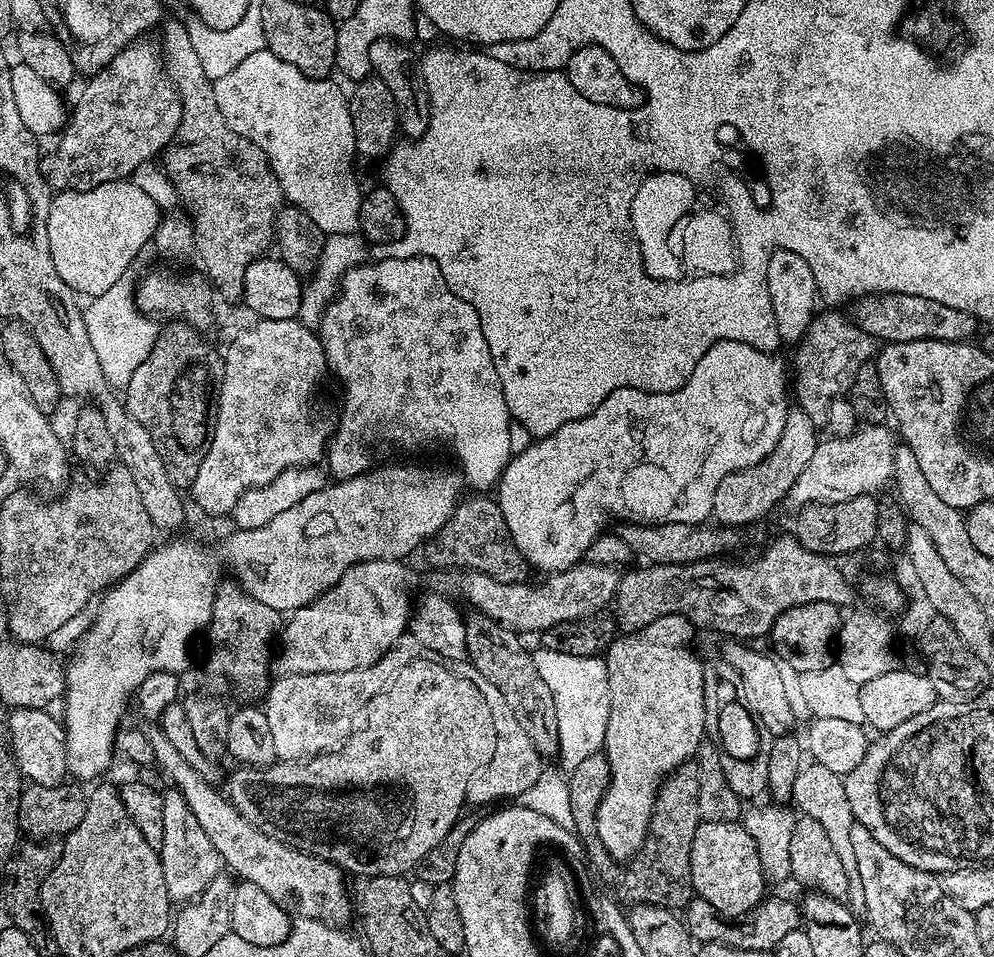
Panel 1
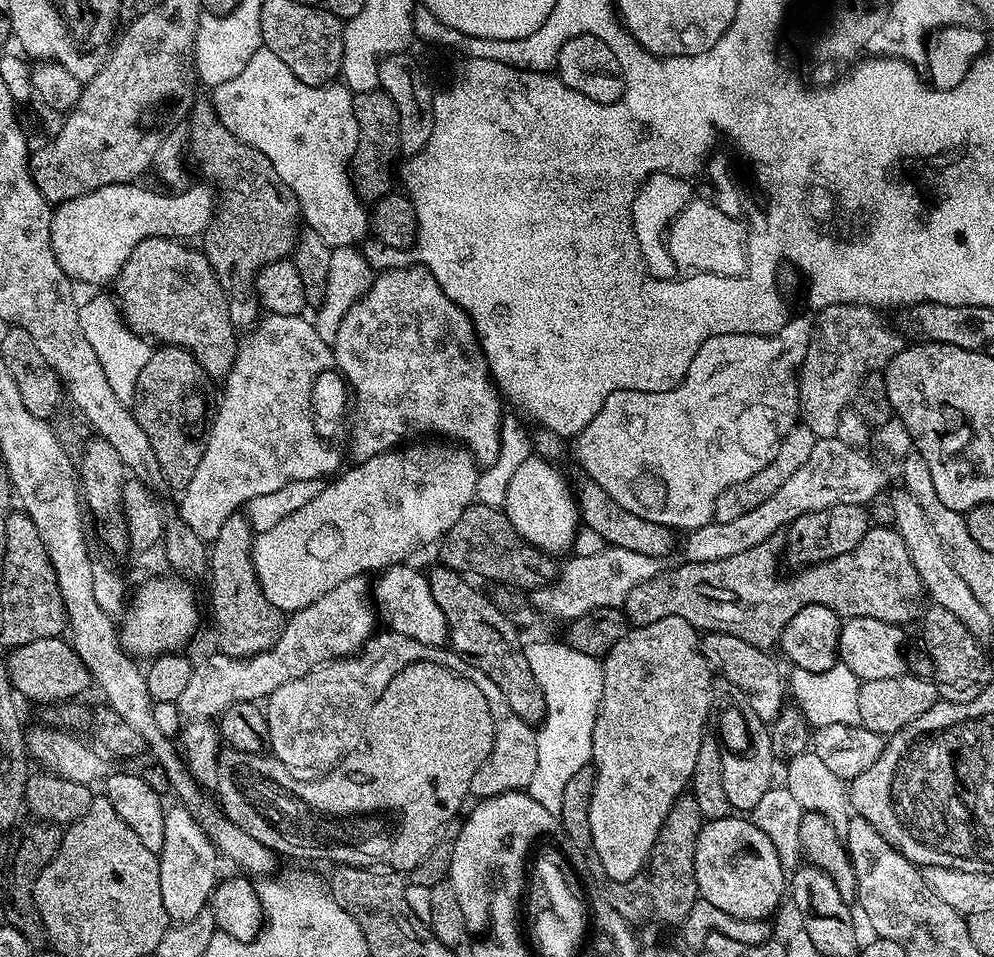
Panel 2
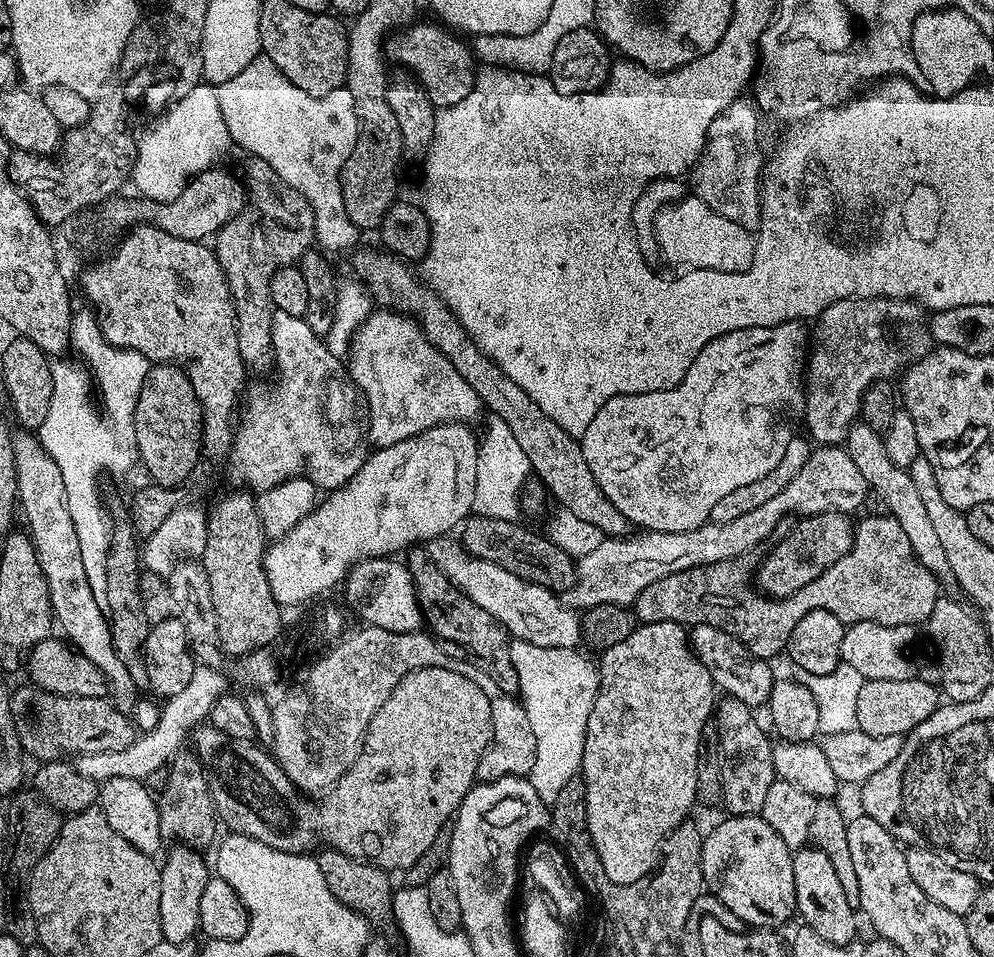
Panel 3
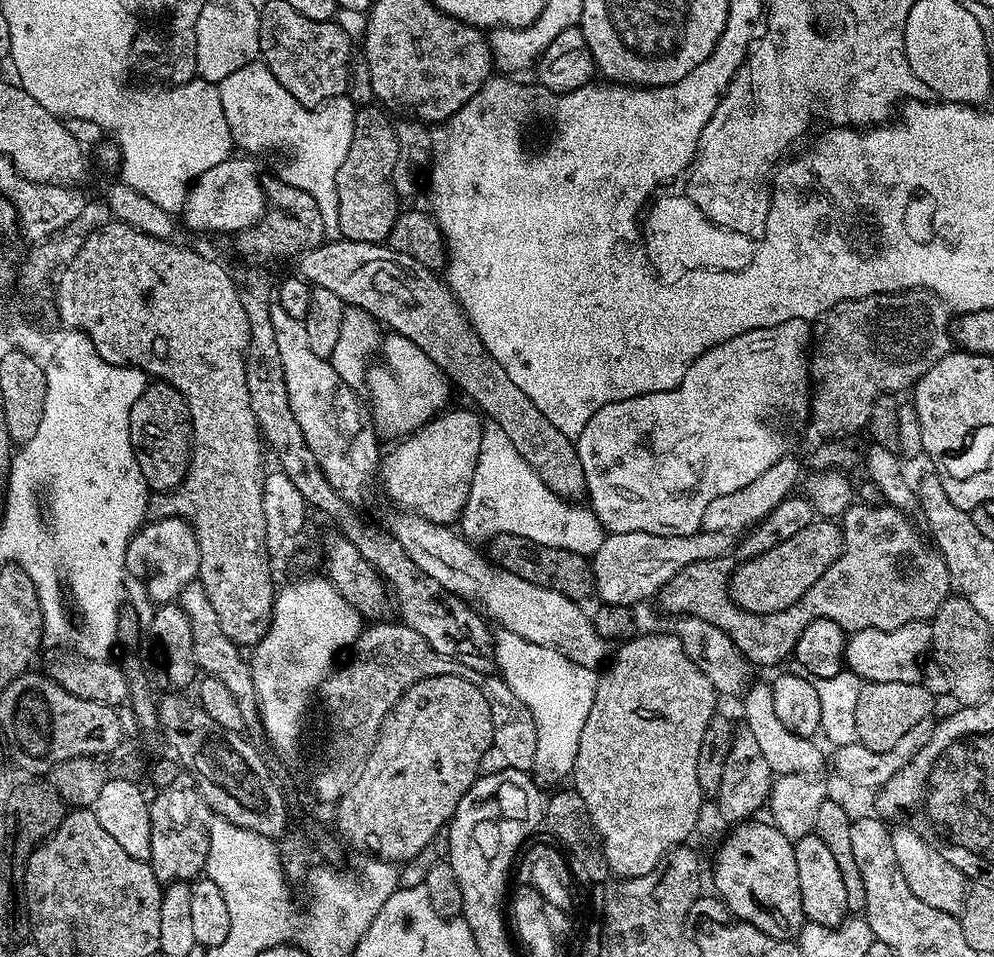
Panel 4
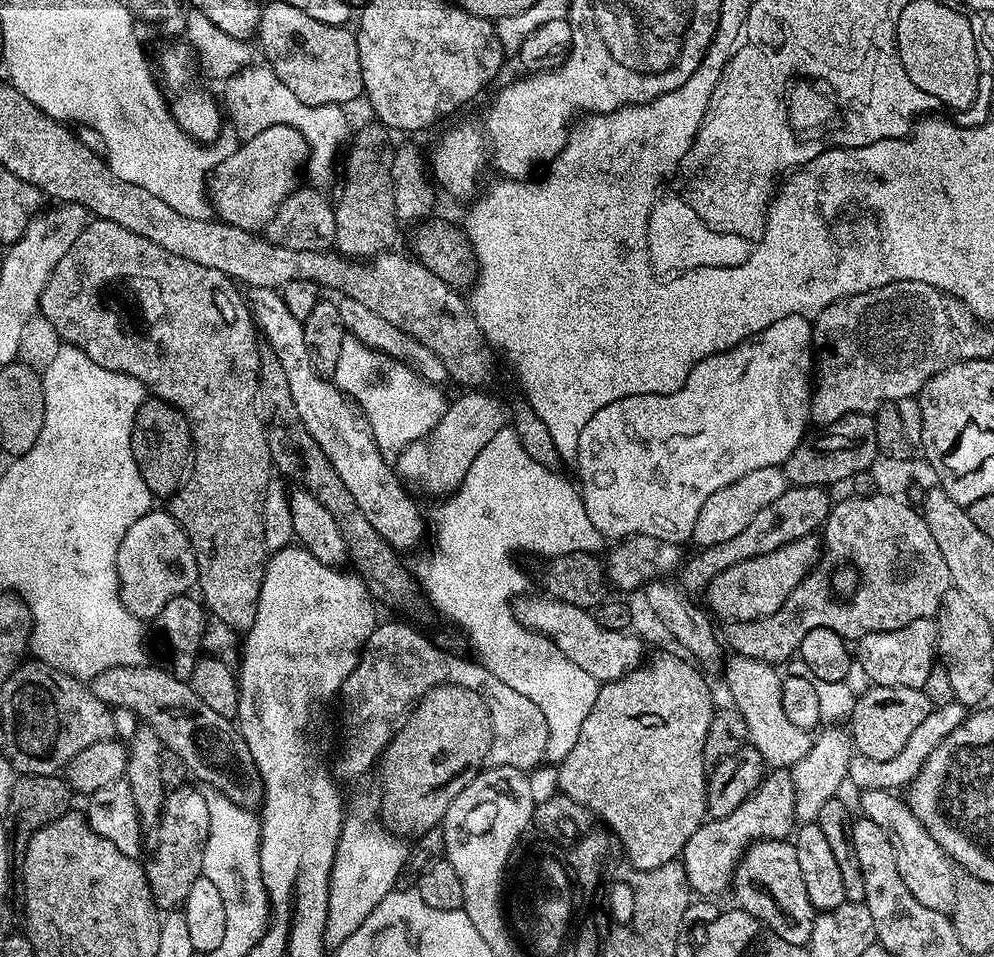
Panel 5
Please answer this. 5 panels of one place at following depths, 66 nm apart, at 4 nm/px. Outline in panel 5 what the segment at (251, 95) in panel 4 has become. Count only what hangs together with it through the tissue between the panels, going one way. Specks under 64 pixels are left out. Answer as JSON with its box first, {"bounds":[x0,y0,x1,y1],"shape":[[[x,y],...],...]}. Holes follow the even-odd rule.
{"bounds":[222,66,350,176],"shape":[[[261,66],[261,68],[241,67],[236,75],[226,80],[223,87],[225,88],[222,104],[226,109],[227,119],[228,116],[232,119],[237,134],[242,136],[240,138],[256,136],[260,131],[275,124],[288,124],[300,131],[308,144],[306,171],[308,170],[312,176],[331,174],[332,163],[335,162],[339,152],[341,155],[350,136],[348,120],[344,117],[345,109],[341,105],[331,104],[312,108],[308,104],[298,102],[298,98],[294,98],[294,94],[290,94],[290,90],[286,90],[286,86],[282,86],[280,79],[267,66]]]}

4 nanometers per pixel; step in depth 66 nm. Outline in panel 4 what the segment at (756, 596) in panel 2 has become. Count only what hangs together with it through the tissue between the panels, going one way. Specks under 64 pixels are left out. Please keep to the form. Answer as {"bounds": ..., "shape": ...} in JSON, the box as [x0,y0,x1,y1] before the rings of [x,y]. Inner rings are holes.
{"bounds":[658,502,953,665],"shape":[[[856,502],[845,509],[842,515],[844,548],[832,566],[810,586],[804,599],[806,604],[810,604],[805,617],[834,621],[850,634],[870,628],[898,630],[898,626],[906,626],[906,622],[931,621],[938,606],[942,606],[944,599],[953,591],[952,579],[939,552],[926,543],[922,532],[920,537],[919,530],[908,520],[911,519],[905,513],[887,502],[880,505]],[[716,560],[694,562],[694,566],[686,566],[686,570],[678,570],[666,586],[658,593],[658,601],[672,618],[693,616],[702,618],[702,622],[710,622],[710,626],[718,626],[732,639],[734,646],[744,655],[749,665],[776,664],[793,655],[796,643],[800,637],[803,625],[792,624],[789,620],[791,613],[775,612],[774,614],[754,614],[742,610],[728,595],[728,582],[733,568],[724,568],[724,564]]]}

